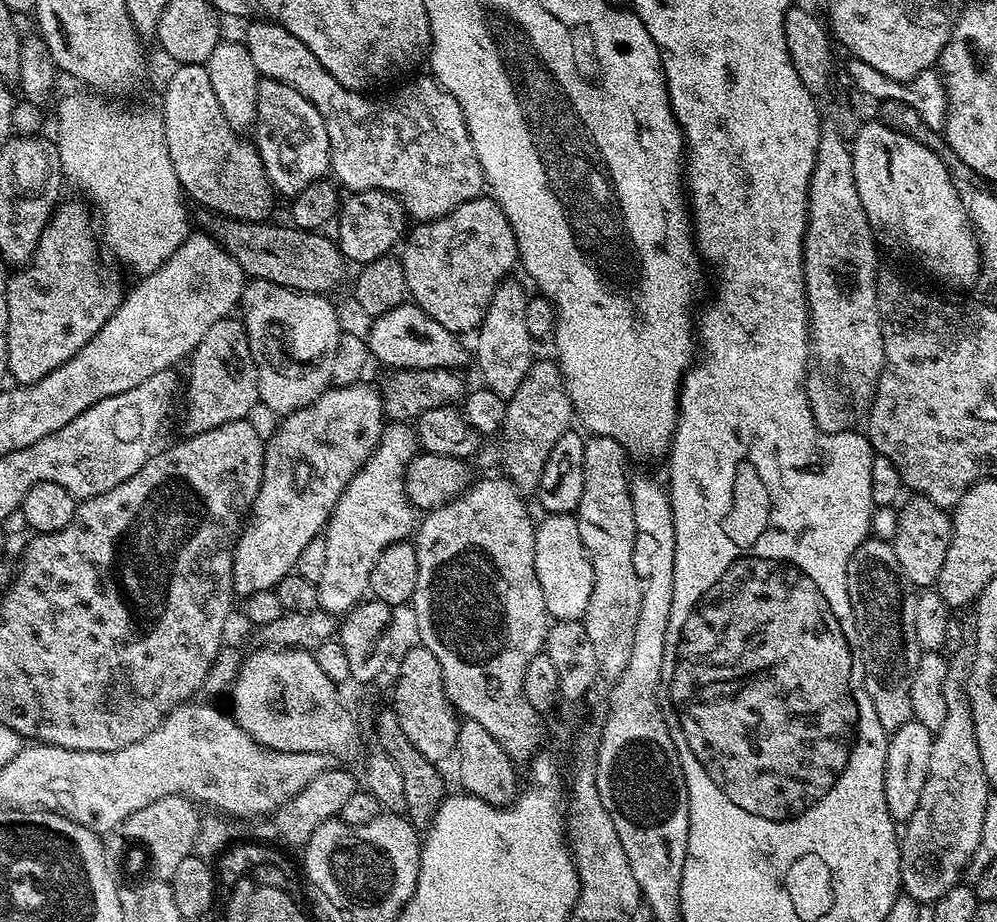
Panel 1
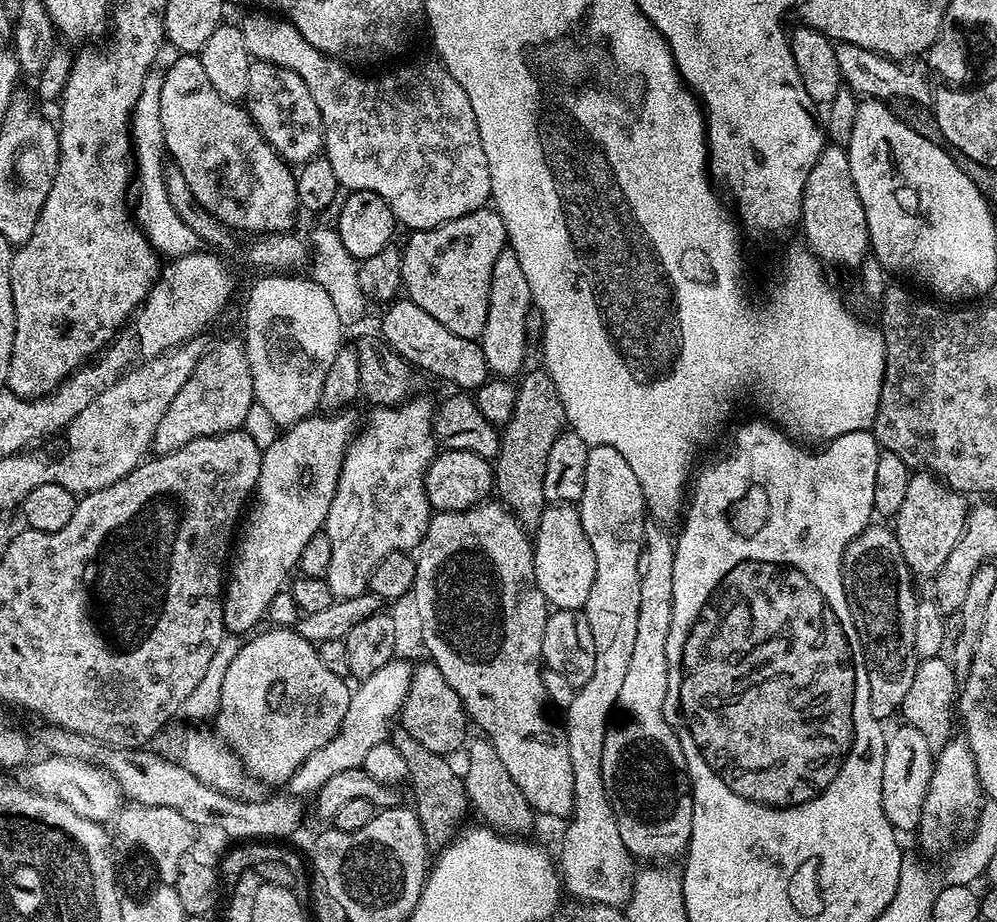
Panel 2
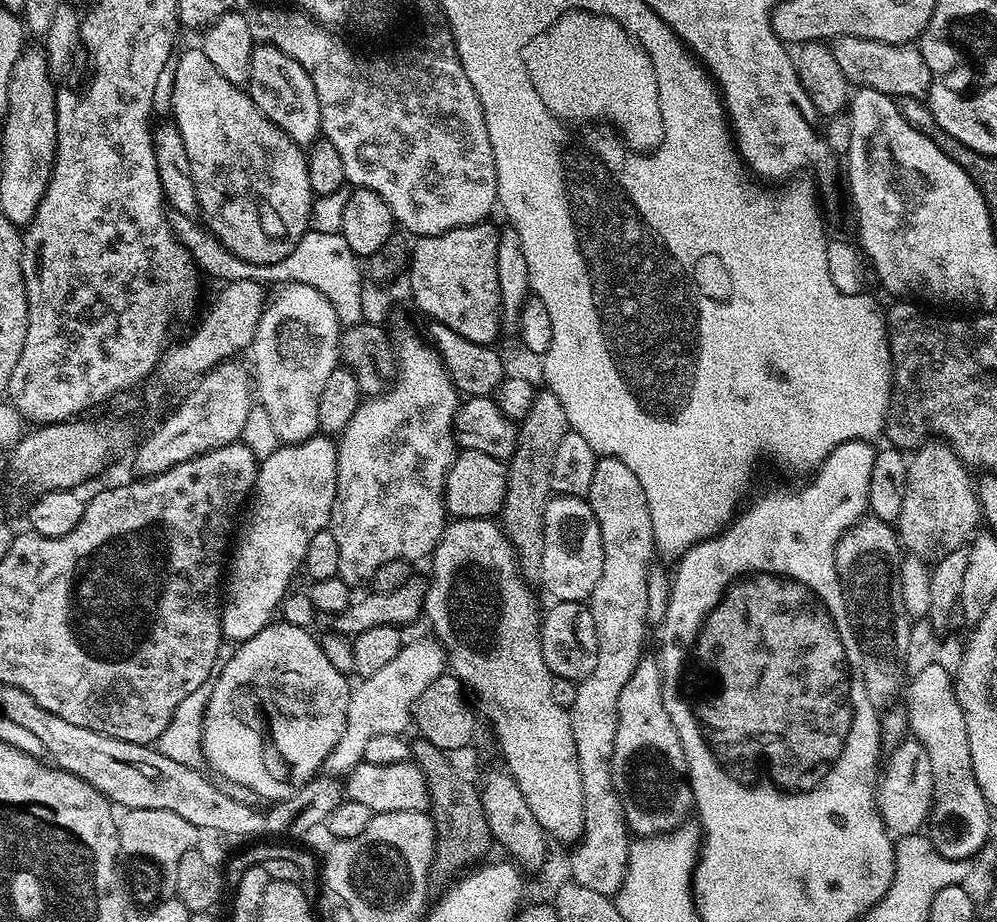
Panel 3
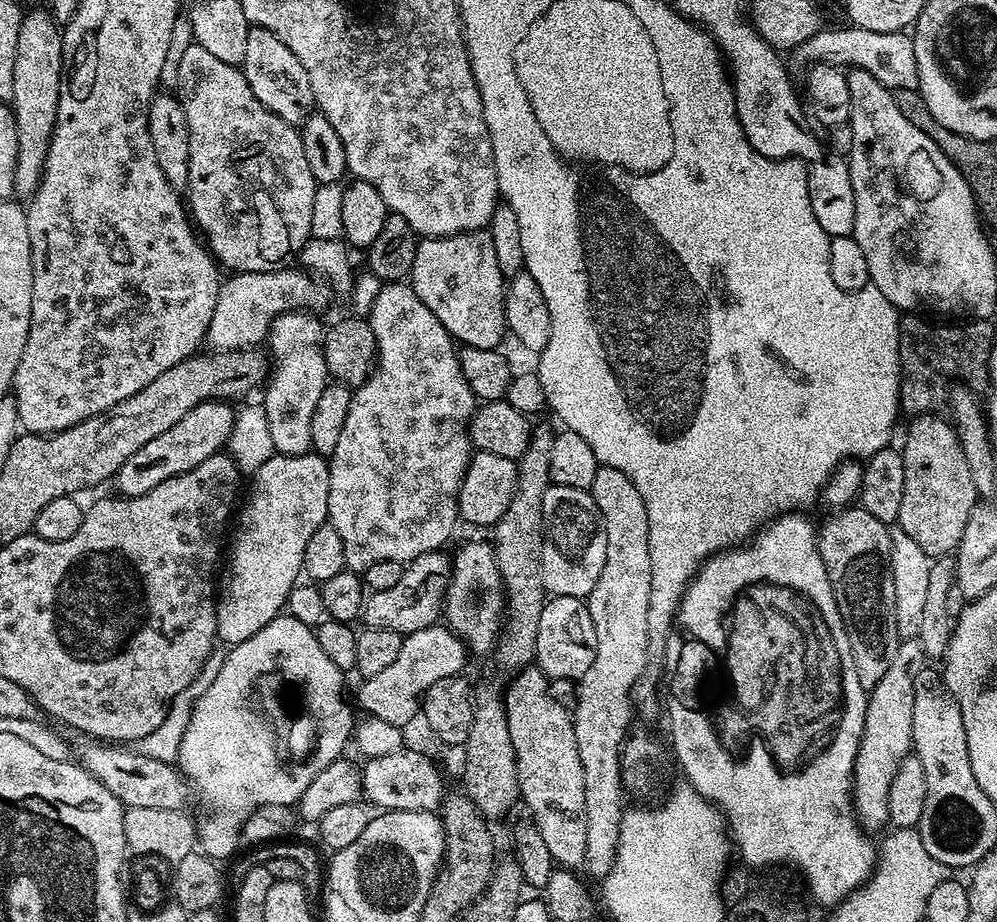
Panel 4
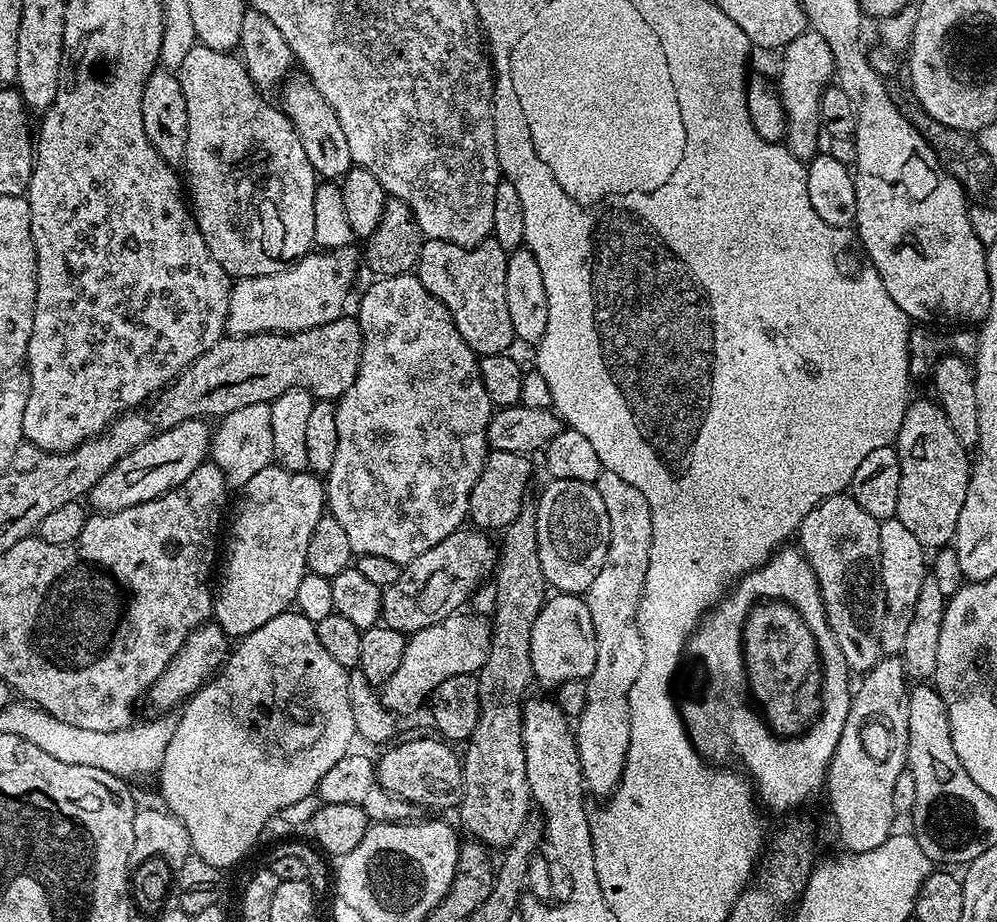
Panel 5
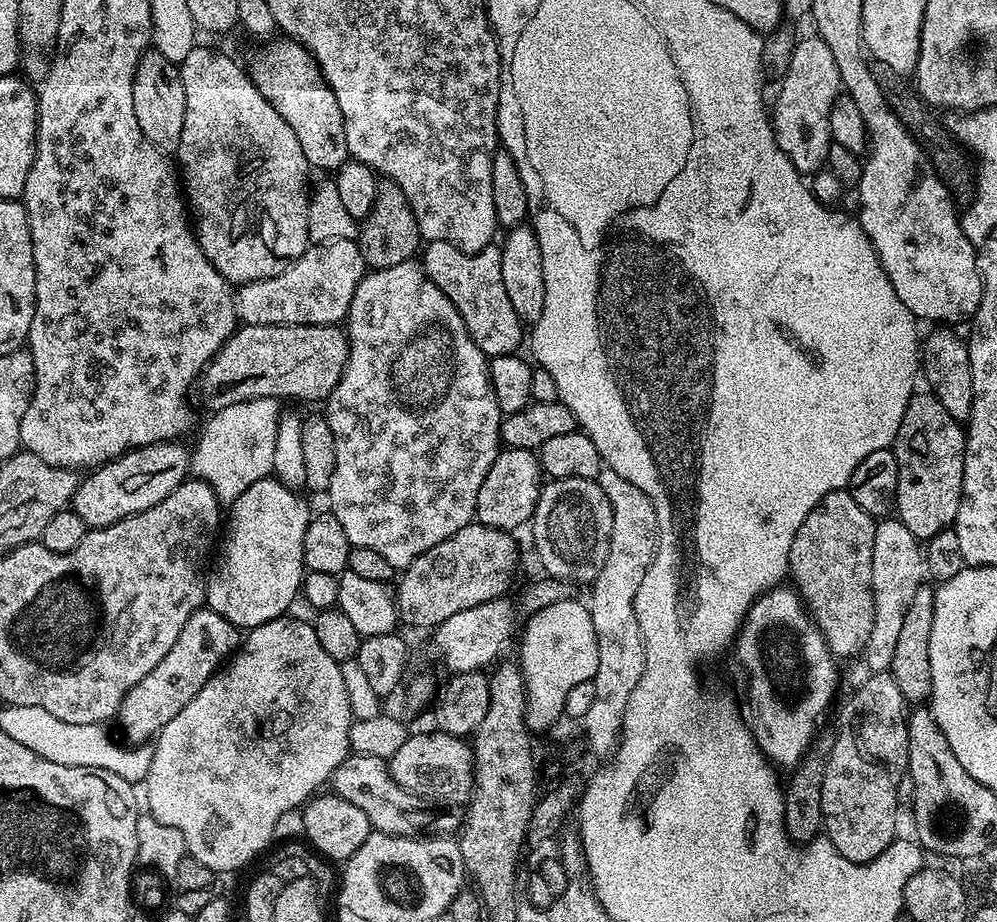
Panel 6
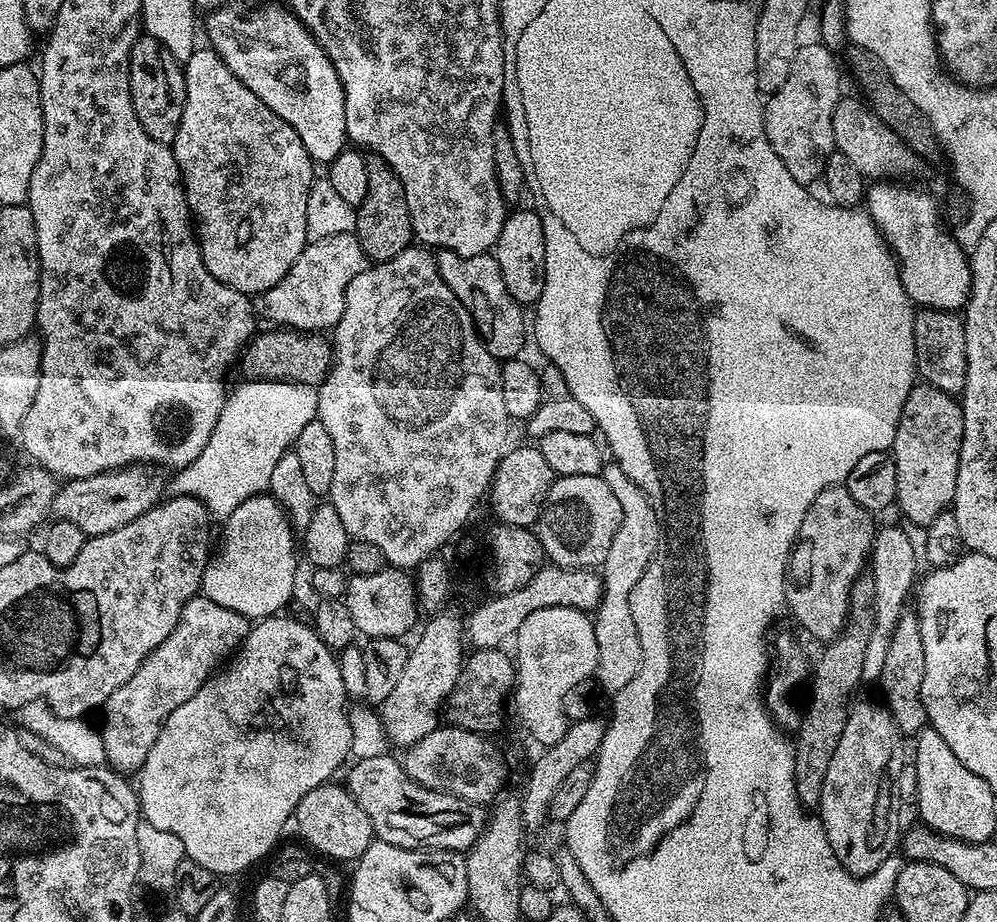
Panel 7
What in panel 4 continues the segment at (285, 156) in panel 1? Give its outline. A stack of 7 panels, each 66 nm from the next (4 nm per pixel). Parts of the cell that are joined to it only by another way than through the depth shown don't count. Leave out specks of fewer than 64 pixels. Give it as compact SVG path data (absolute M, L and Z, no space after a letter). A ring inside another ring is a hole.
M249 27L242 71L250 90L254 90L254 98L258 98L266 110L278 114L278 118L293 126L303 125L308 119L314 108L310 78L306 78L302 62L294 58L290 46L286 46L278 34L270 34L265 28Z

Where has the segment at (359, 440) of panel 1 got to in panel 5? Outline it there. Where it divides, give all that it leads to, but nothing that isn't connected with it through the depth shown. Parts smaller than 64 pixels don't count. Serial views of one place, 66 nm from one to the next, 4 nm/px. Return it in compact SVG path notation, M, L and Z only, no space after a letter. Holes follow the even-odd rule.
M269 466L258 470L258 474L245 482L239 492L240 501L236 504L236 513L233 516L231 513L226 539L222 544L224 577L220 580L220 592L218 588L218 595L212 601L215 623L229 638L249 636L258 630L258 626L266 626L270 618L293 607L298 594L298 582L302 582L306 571L306 546L310 542L310 534L314 534L314 526L318 526L318 522L326 515L325 481L309 471L291 472L279 466Z

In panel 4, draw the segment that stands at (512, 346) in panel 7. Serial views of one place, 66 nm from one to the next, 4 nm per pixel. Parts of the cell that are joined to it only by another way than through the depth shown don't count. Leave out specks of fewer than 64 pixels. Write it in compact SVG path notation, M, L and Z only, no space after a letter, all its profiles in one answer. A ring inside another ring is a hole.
M487 230L421 239L416 245L410 283L418 298L430 306L438 322L463 347L499 349L504 336L506 340L506 277L498 266L494 242Z

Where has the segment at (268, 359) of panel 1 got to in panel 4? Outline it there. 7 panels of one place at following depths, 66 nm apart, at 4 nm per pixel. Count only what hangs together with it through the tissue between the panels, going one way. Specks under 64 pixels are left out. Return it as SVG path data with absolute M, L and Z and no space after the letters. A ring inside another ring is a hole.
M308 310L282 314L276 317L266 337L267 351L280 361L275 361L266 381L262 407L270 425L270 439L282 456L305 456L312 451L310 422L322 390L330 383L323 345L326 328L312 316L315 315Z

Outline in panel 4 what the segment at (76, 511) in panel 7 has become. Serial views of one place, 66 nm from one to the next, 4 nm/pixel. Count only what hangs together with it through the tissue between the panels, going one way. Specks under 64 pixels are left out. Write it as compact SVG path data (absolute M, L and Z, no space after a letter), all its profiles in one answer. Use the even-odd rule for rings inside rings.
M207 400L194 406L194 410L190 410L182 422L174 422L170 430L158 435L153 441L146 442L138 454L130 454L130 458L126 458L123 466L116 471L115 491L121 496L144 494L169 478L201 465L206 458L217 455L227 445L235 421L236 412L231 403Z

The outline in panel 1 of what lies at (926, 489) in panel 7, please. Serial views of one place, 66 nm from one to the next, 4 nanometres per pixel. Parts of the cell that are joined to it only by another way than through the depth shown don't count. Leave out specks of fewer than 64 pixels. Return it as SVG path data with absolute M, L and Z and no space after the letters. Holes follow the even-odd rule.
M913 495L911 499L904 509L899 509L899 524L890 543L912 587L928 590L935 585L942 562L946 562L946 550L952 537L952 518L945 509L939 508L925 496Z

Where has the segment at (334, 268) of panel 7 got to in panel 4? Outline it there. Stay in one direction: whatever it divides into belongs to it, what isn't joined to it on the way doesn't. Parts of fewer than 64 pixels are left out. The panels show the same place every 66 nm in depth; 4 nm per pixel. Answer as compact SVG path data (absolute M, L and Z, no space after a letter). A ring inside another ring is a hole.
M289 266L283 272L237 272L229 277L220 285L218 302L214 304L214 318L208 327L207 347L218 352L240 352L244 348L263 345L276 317L287 312L317 310L324 304L324 292L315 284L317 281L296 266Z

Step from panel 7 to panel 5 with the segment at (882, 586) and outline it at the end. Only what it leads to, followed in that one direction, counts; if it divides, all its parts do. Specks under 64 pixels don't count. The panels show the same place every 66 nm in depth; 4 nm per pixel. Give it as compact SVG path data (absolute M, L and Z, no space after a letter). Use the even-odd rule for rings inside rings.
M896 517L881 521L879 528L880 580L883 583L886 616L880 627L879 647L883 655L899 655L905 644L907 627L914 614L914 603L922 582L928 575L928 556L926 549L914 534L903 526Z

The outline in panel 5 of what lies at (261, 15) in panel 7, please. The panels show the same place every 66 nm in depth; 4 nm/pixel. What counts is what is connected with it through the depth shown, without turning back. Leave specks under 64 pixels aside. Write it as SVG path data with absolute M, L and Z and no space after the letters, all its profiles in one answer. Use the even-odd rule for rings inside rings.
M303 74L289 75L279 92L279 107L294 126L302 142L302 150L306 150L306 158L310 158L310 166L317 177L328 182L339 181L354 165L350 158L350 146L346 143L346 133L342 131L342 126L338 123L338 114L334 114L330 102L326 102L326 98L318 94L312 81Z

